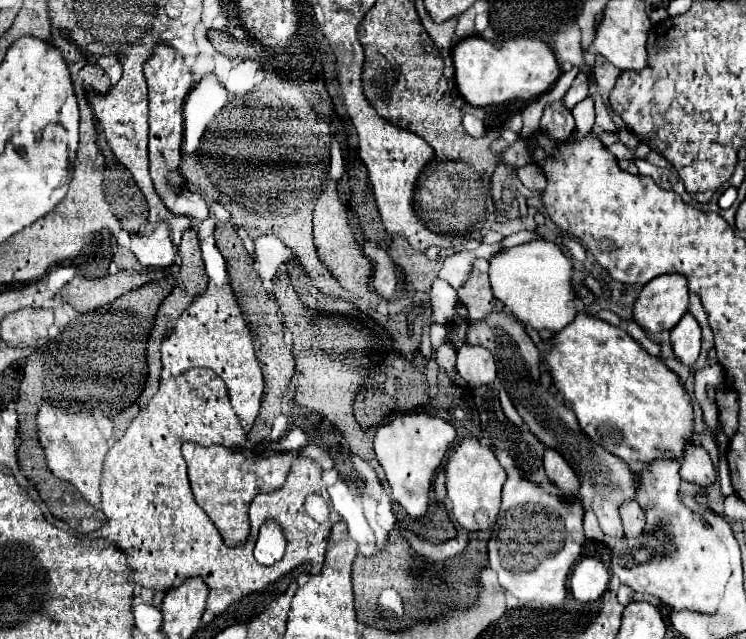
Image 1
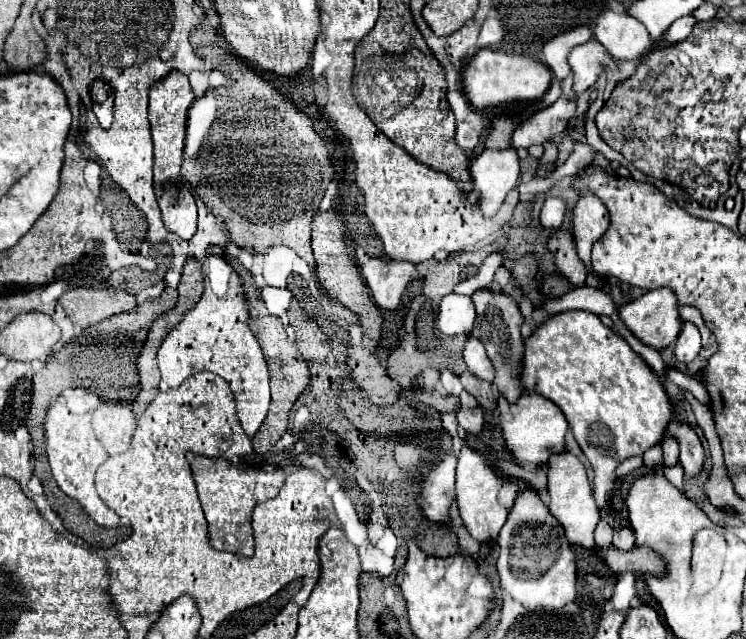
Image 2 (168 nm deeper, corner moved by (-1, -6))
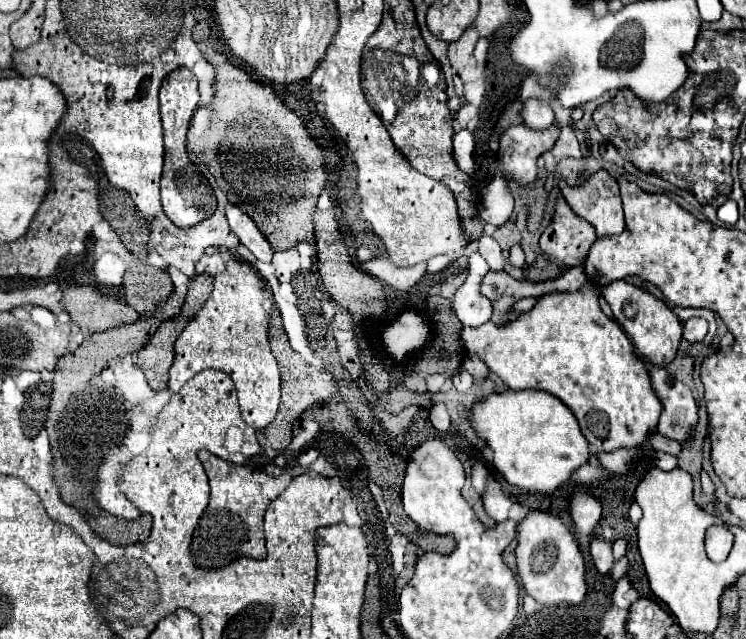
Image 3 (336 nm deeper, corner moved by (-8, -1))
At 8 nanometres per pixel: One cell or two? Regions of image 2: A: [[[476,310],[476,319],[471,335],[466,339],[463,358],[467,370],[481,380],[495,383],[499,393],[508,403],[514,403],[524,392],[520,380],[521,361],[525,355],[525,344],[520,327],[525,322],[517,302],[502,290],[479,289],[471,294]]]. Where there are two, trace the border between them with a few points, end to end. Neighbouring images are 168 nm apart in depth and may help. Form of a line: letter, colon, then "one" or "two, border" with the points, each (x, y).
A: two, border (471, 335), (480, 340), (486, 355), (493, 364), (493, 382)

